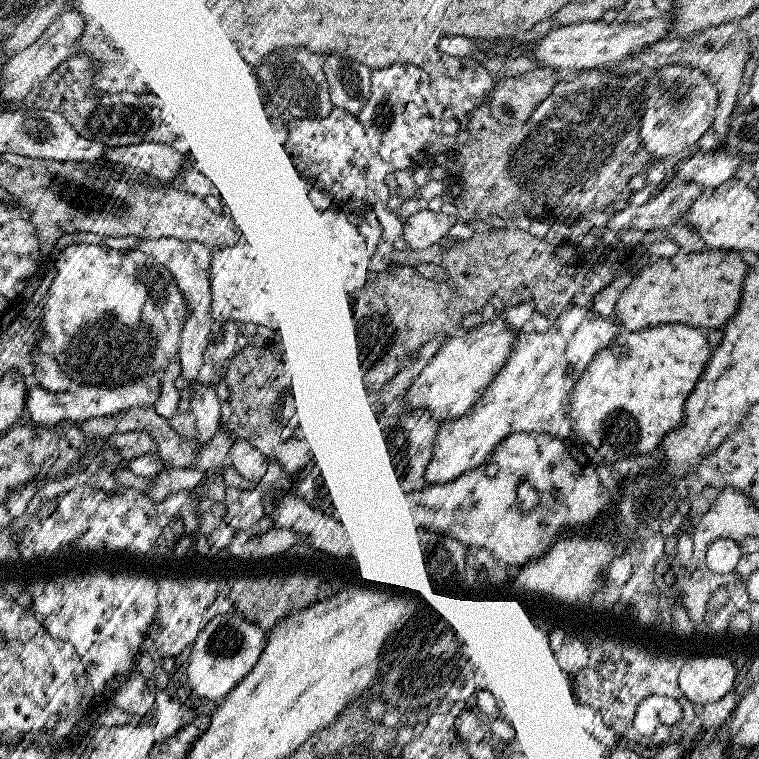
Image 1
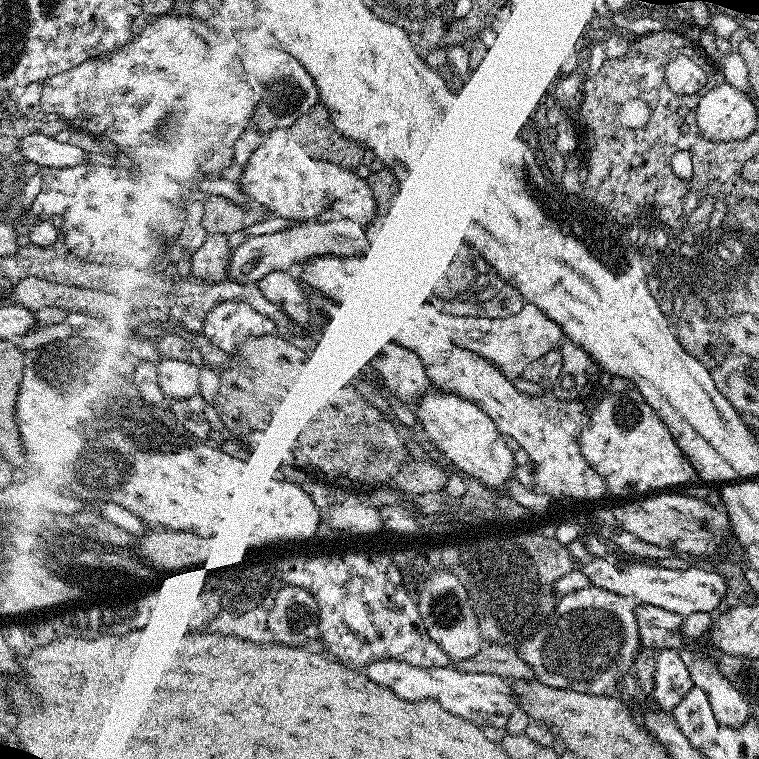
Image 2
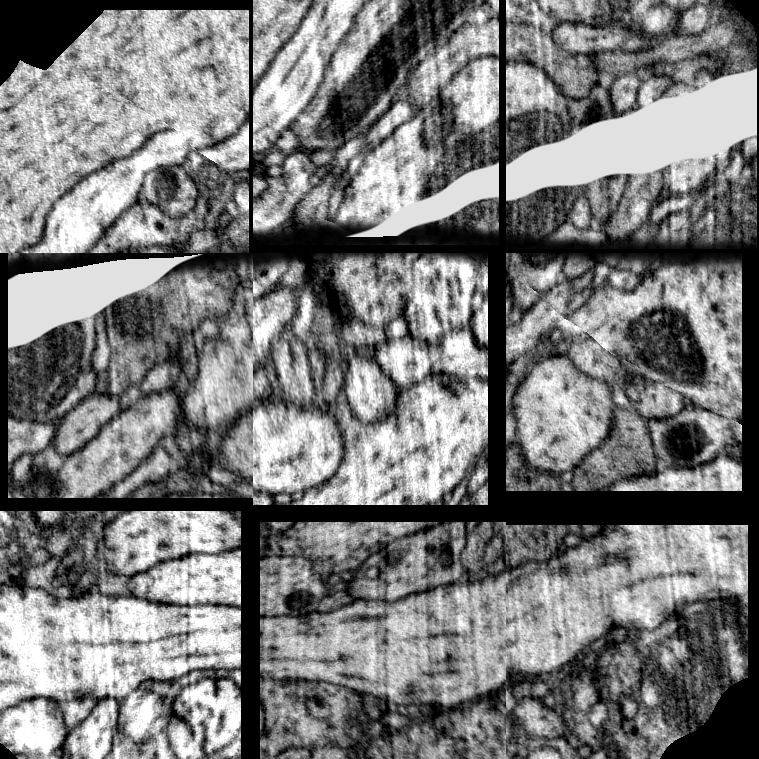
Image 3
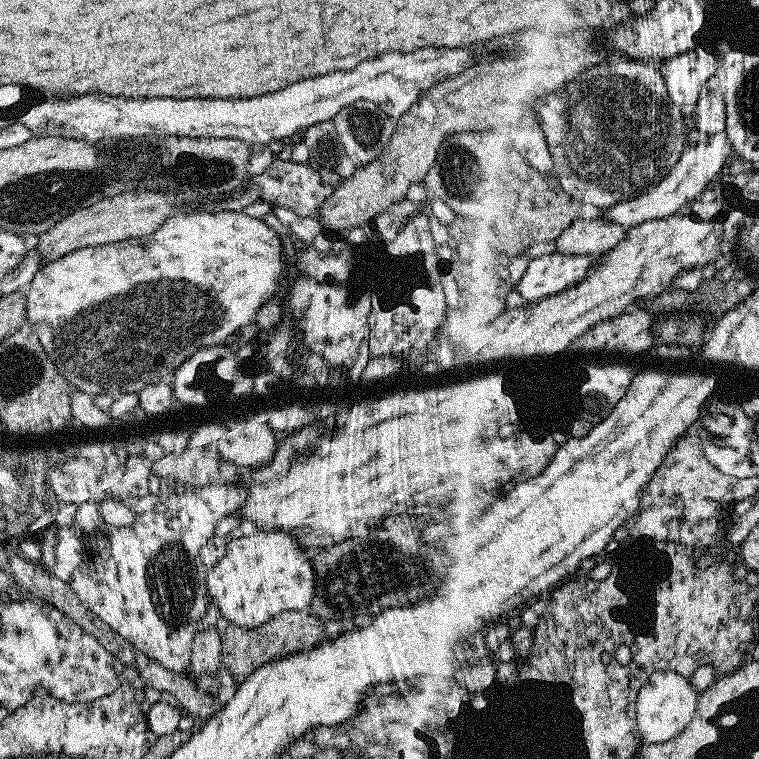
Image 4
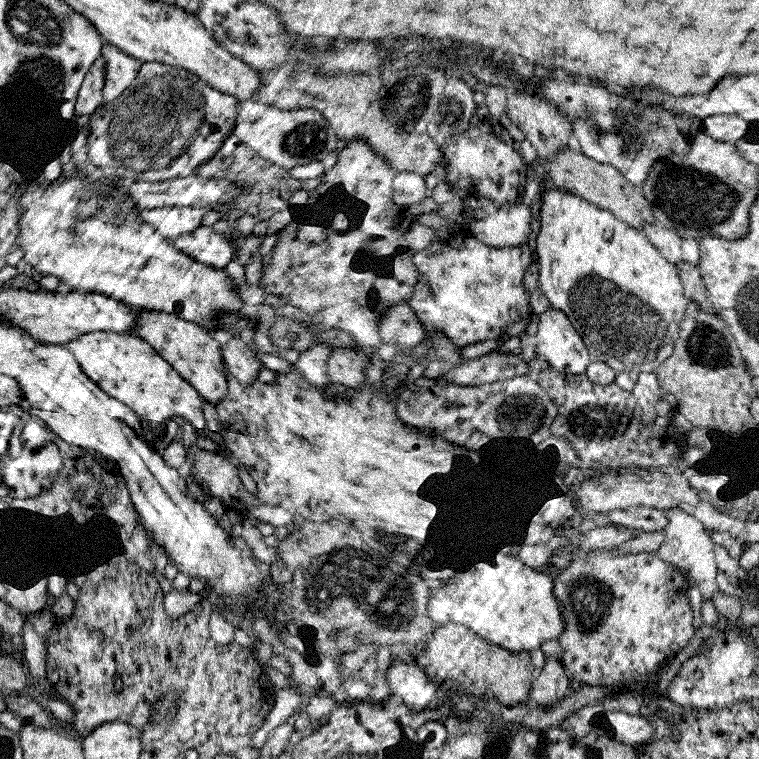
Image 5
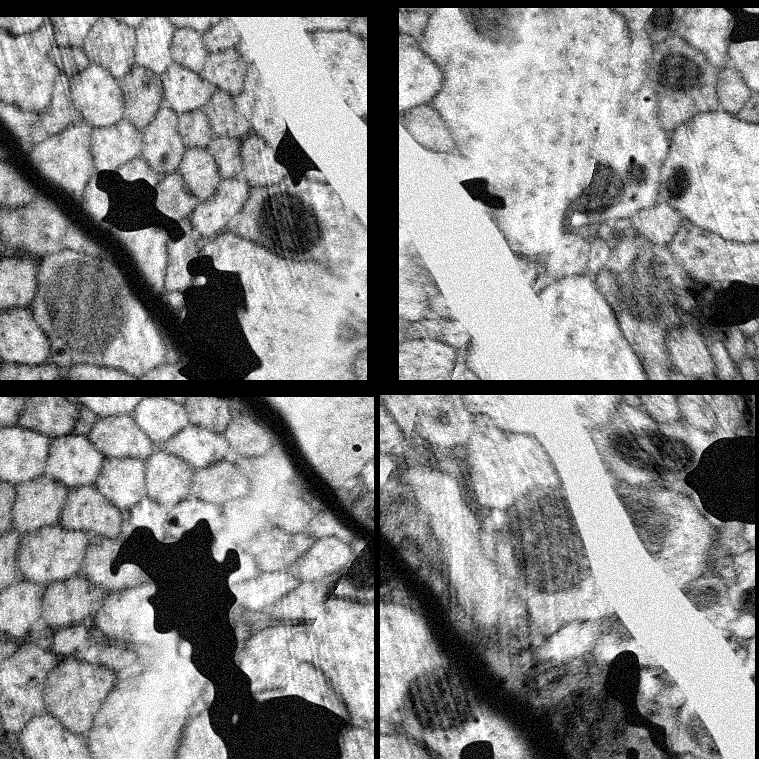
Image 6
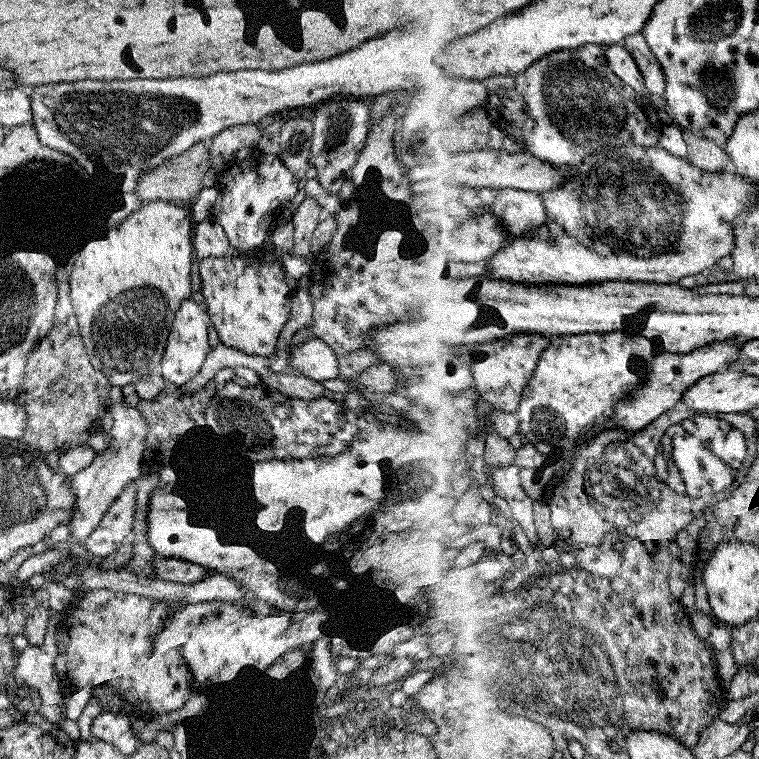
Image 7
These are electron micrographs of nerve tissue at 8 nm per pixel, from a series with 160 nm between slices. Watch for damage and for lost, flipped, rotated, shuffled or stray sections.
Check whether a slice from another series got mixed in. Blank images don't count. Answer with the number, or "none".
6

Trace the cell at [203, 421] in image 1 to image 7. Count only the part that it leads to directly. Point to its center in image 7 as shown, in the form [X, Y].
[190, 339]

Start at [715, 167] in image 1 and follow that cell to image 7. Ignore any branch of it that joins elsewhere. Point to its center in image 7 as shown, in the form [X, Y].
[518, 211]

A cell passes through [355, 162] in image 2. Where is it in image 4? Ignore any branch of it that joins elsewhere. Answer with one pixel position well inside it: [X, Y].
[293, 633]

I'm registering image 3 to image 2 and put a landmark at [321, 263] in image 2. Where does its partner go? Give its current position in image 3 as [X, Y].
[451, 420]

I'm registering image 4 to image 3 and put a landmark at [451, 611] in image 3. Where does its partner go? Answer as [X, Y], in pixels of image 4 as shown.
[511, 518]

